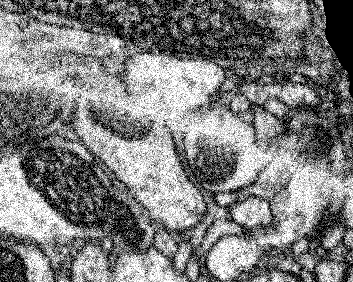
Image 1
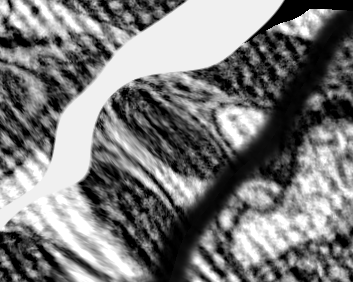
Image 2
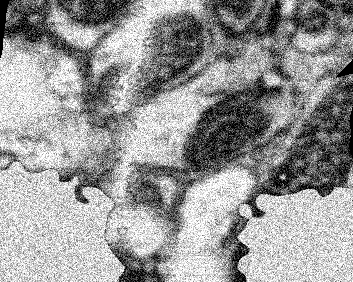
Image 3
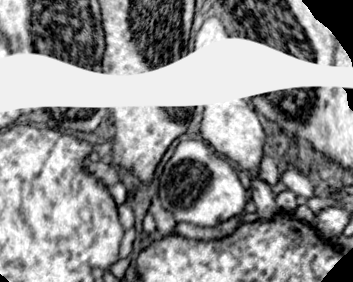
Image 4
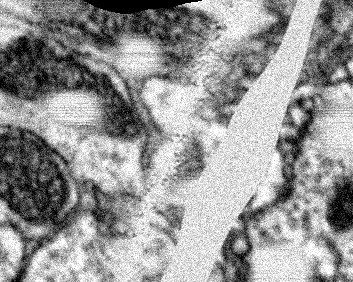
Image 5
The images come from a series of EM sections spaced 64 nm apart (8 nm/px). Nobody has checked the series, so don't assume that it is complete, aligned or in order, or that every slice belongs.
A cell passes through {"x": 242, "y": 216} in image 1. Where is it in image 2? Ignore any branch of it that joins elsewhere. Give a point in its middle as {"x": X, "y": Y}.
{"x": 261, "y": 193}

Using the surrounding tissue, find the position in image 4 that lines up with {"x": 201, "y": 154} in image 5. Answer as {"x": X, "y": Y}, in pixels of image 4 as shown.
{"x": 204, "y": 189}

